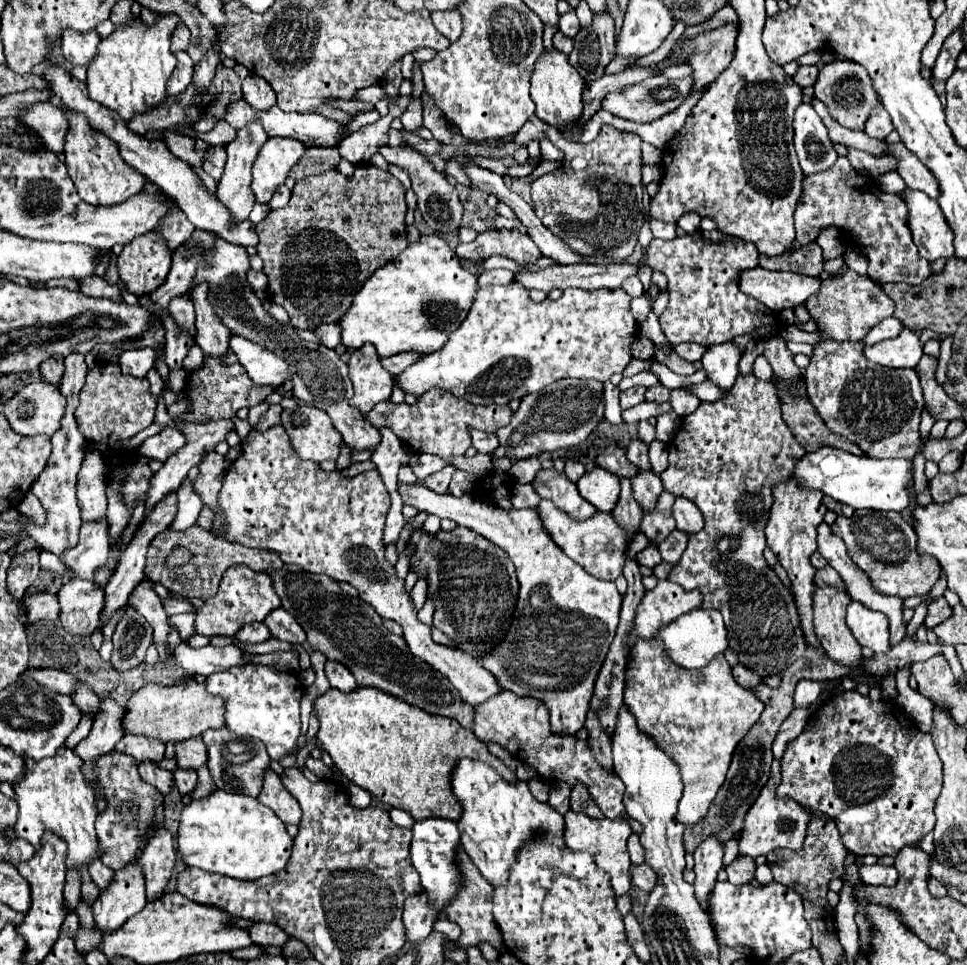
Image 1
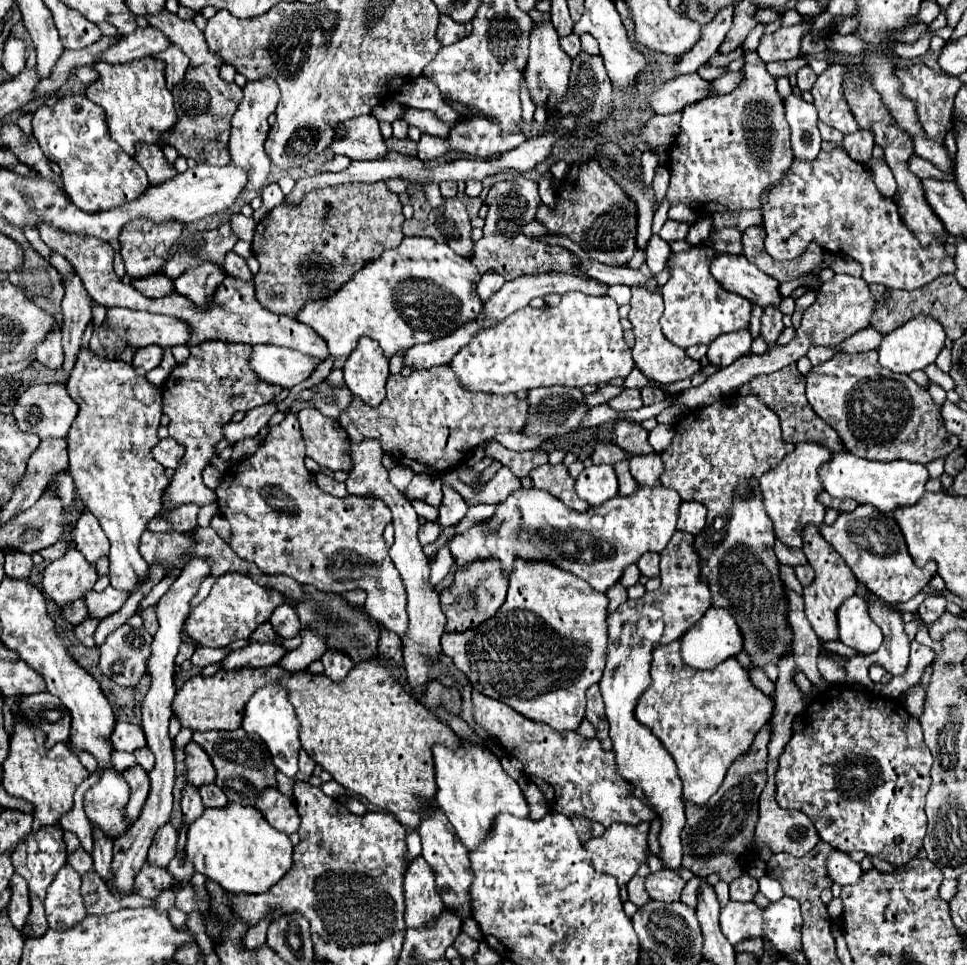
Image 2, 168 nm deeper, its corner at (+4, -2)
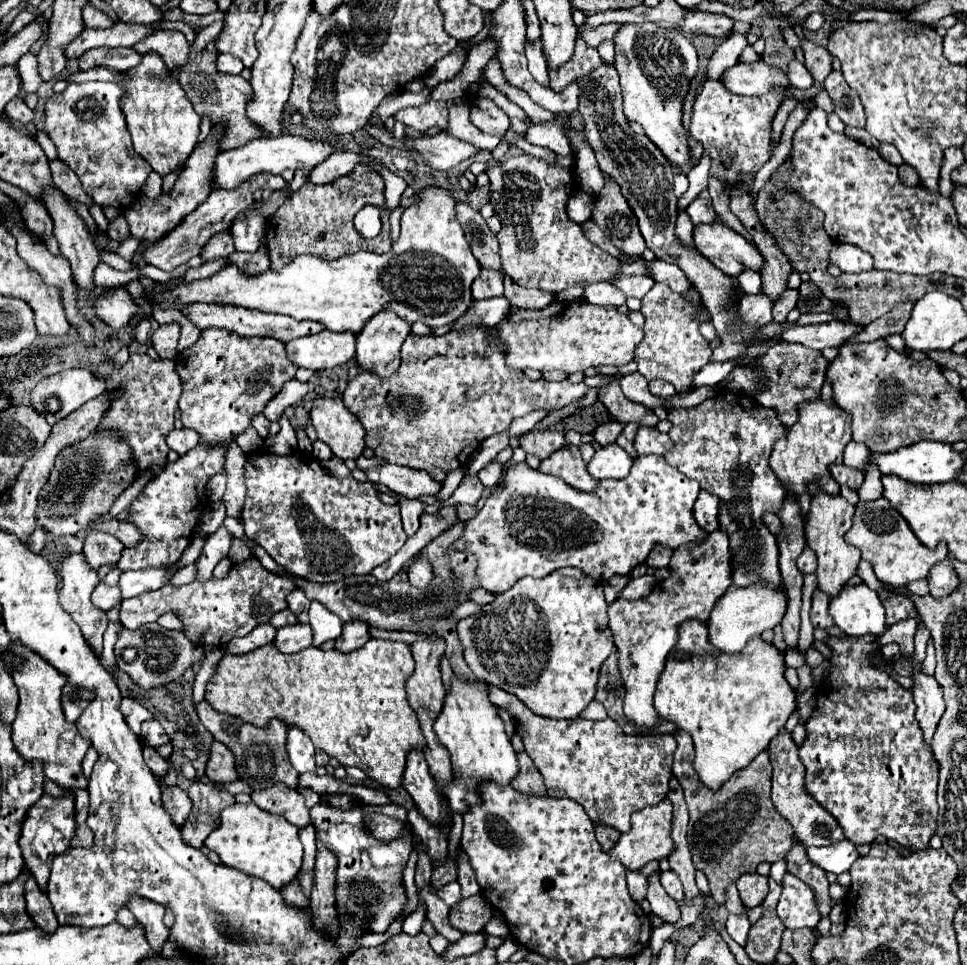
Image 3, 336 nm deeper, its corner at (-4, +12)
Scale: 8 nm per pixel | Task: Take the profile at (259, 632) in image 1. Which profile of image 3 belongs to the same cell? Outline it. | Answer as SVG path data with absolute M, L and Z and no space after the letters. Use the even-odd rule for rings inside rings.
M288 608L270 618L270 626L274 626L274 628L282 628L282 626L288 626L288 624L296 624L296 616Z

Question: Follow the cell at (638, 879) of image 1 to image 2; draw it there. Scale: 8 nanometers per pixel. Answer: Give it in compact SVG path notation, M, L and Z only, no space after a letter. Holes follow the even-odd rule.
M660 870L646 878L646 890L650 898L658 902L678 902L684 884L686 882L674 870Z

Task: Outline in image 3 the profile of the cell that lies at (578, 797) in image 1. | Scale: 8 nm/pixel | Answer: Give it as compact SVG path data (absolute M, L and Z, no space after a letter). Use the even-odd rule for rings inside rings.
M594 824L594 832L596 832L596 840L600 842L604 852L608 852L614 846L614 840L618 840L618 836L620 836L620 832L616 828L610 828L606 824Z

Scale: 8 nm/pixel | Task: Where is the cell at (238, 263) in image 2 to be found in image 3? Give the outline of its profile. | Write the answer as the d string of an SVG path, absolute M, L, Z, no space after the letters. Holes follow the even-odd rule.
M238 214L230 232L234 238L234 248L238 252L256 252L264 236L266 220L262 216L242 216Z

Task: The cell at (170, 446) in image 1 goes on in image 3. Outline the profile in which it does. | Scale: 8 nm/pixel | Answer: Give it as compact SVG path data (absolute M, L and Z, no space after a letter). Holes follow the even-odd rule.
M172 430L168 436L166 436L166 444L170 446L170 450L178 452L180 456L186 454L188 450L192 450L196 444L200 442L200 436L194 432L194 430Z

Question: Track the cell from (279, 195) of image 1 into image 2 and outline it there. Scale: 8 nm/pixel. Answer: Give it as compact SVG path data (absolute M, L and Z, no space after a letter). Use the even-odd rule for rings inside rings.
M268 184L268 186L262 190L260 198L262 198L262 206L260 206L258 210L254 210L254 218L256 218L256 222L260 222L260 220L262 220L274 206L282 204L284 194L282 194L282 190L280 190L278 184Z

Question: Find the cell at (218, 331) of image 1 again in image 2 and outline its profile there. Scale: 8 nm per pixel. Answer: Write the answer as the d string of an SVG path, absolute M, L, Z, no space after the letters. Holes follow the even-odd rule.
M202 262L202 266L194 266L186 270L186 274L180 274L174 280L174 288L196 306L206 308L222 278L226 278L226 272L220 266L214 266L214 262Z

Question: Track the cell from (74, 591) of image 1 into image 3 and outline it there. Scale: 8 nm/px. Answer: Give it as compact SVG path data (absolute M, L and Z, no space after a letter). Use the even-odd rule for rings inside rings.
M126 570L120 574L118 588L122 592L122 598L132 598L150 590L158 590L168 582L168 570Z

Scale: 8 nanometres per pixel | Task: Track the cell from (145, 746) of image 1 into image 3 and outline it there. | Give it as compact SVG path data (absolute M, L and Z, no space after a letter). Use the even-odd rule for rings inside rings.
M124 698L122 704L120 704L120 712L124 714L124 720L126 724L130 726L130 730L140 736L140 724L146 722L146 720L152 720L152 714L140 706L136 700L130 700L130 698Z

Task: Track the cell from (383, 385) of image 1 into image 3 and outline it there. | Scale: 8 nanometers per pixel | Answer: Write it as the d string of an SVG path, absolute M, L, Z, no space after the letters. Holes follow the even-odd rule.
M394 312L374 314L356 336L356 362L360 370L390 378L400 366L400 346L410 334L410 324Z

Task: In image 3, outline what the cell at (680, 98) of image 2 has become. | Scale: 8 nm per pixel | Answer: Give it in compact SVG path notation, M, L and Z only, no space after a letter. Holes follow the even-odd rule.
M738 62L736 66L724 70L720 82L732 94L746 94L746 96L760 96L762 92L770 90L776 84L784 88L790 86L786 74L766 62L752 62L752 64Z

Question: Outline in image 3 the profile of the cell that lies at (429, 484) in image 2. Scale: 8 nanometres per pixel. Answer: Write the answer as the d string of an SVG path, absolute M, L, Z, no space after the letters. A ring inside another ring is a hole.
M384 464L374 470L366 470L370 482L386 486L388 490L406 498L418 498L422 494L438 494L442 484L432 480L424 470L414 470L398 464Z

